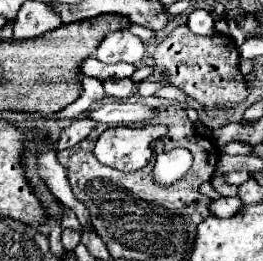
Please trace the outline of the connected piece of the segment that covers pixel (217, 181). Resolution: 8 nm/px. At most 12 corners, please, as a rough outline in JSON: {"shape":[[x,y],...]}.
{"shape":[[214,174],[212,186],[222,196],[236,196],[238,186],[224,180],[222,174]]}

